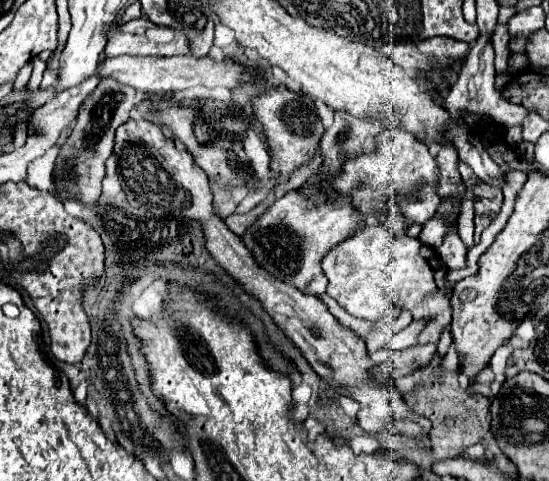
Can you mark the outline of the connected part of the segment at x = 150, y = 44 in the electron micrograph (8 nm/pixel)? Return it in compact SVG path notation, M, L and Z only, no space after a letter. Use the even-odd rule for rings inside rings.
M140 16L130 22L112 22L108 28L108 40L104 46L106 56L178 56L178 54L188 54L188 40L180 30L166 28L166 26L156 26L152 24L146 16Z

